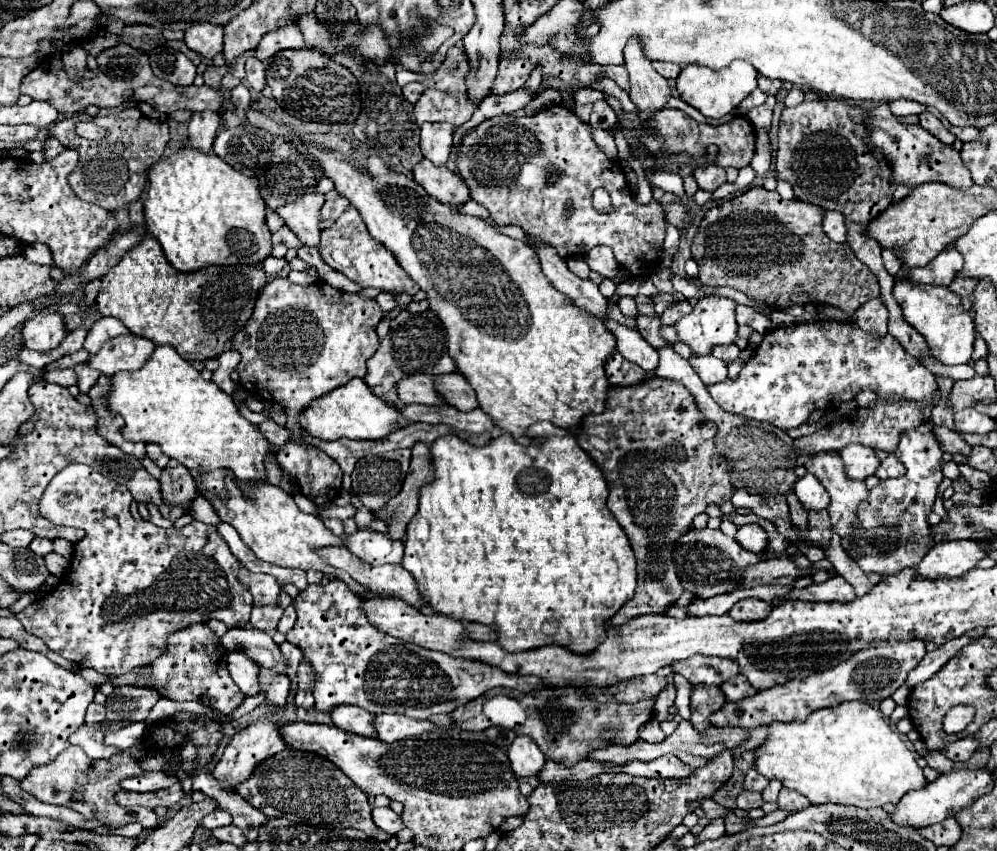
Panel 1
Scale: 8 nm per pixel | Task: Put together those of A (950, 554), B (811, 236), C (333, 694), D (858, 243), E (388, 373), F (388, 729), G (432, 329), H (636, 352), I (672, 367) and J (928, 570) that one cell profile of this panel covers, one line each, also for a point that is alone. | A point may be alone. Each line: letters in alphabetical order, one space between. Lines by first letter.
A J
B
C
D
E G
F
H
I

